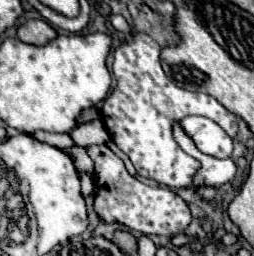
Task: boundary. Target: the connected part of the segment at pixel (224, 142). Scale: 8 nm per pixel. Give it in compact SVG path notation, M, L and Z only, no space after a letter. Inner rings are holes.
M187 116L181 120L181 126L193 138L195 146L201 152L215 156L215 158L231 156L233 142L227 136L227 132L213 120L203 118L203 116Z

